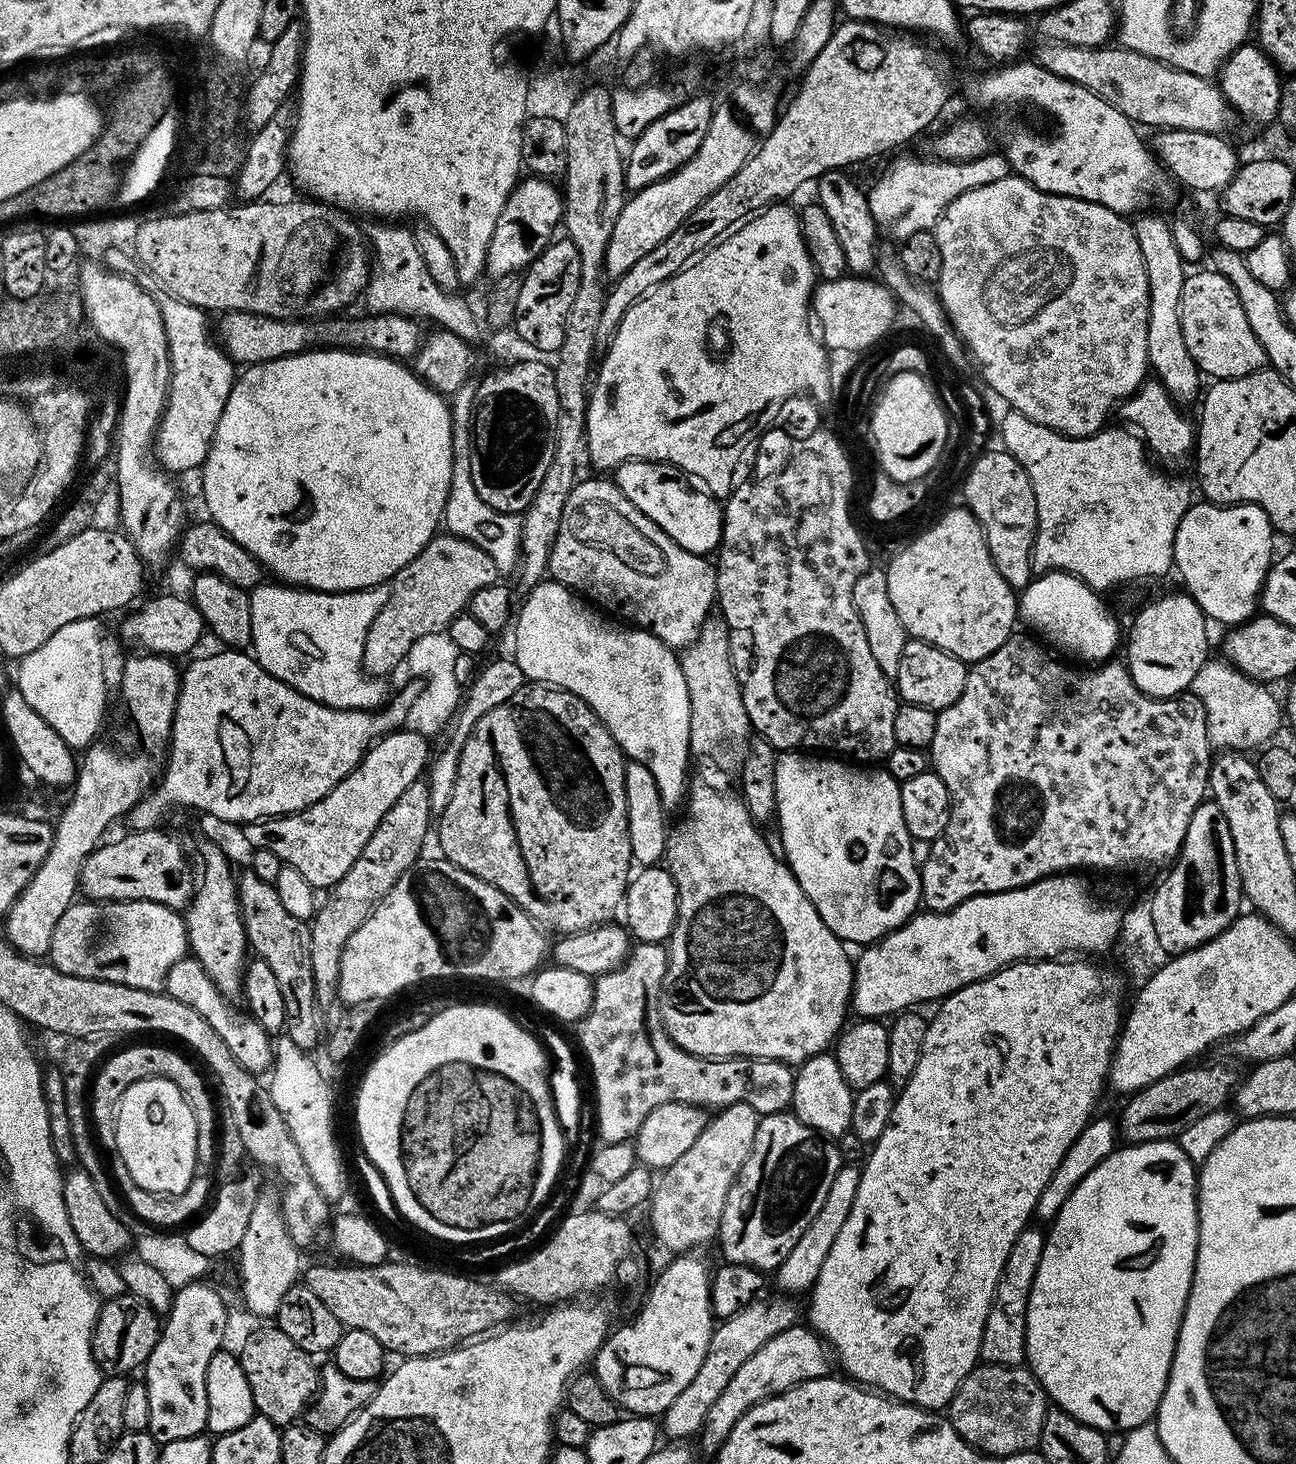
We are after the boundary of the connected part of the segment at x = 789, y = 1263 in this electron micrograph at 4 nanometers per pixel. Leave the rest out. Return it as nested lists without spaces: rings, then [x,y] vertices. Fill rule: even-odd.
[[[845,1163],[838,1170],[838,1174],[834,1174],[834,1182],[830,1186],[829,1192],[826,1193],[826,1202],[822,1202],[822,1210],[818,1210],[818,1215],[814,1217],[814,1222],[810,1222],[810,1226],[806,1226],[806,1230],[802,1234],[802,1238],[798,1238],[798,1242],[794,1242],[794,1250],[790,1250],[790,1254],[786,1254],[784,1261],[774,1269],[776,1284],[782,1291],[784,1291],[781,1293],[807,1293],[809,1289],[811,1289],[812,1285],[816,1283],[818,1270],[822,1270],[822,1262],[826,1262],[826,1254],[830,1254],[830,1246],[834,1246],[834,1241],[838,1238],[838,1234],[842,1231],[842,1225],[846,1223],[846,1217],[849,1216],[850,1210],[854,1206],[854,1197],[858,1195],[860,1174],[861,1169],[857,1167],[857,1165],[850,1163]]]

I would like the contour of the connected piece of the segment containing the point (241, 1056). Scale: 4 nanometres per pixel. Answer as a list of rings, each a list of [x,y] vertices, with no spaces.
[[[185,954],[181,960],[174,962],[174,966],[170,966],[166,992],[167,995],[178,998],[178,1002],[186,1002],[190,1010],[198,1010],[198,1014],[202,1014],[202,1018],[206,1018],[206,1022],[214,1026],[214,1034],[218,1034],[218,1038],[226,1042],[230,1054],[234,1054],[236,1061],[246,1071],[261,1074],[260,1072],[267,1073],[271,1069],[274,1063],[273,1037],[266,1030],[262,1030],[262,1026],[258,1026],[253,1016],[232,1012],[231,1006],[228,1005],[231,1004],[229,997],[223,996],[214,986],[214,982],[202,970],[195,956]]]

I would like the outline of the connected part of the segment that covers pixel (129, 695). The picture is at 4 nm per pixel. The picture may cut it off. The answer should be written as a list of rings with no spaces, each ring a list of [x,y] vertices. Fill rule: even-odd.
[[[132,654],[136,656],[132,656],[128,661],[124,664],[124,669],[120,672],[120,696],[124,699],[124,708],[128,711],[128,716],[132,719],[132,728],[136,731],[136,740],[140,745],[137,746],[136,749],[131,752],[128,748],[119,748],[116,744],[100,744],[101,742],[96,742],[91,745],[83,753],[83,758],[79,761],[77,770],[76,770],[76,778],[74,787],[71,789],[72,797],[68,800],[68,805],[64,808],[64,813],[60,816],[60,821],[55,821],[54,831],[52,833],[52,845],[50,846],[50,850],[46,854],[46,858],[42,862],[42,866],[38,866],[38,870],[34,874],[34,878],[30,878],[30,882],[26,887],[22,890],[22,894],[12,905],[10,906],[10,910],[8,911],[8,915],[3,917],[2,924],[4,924],[4,932],[3,935],[6,937],[9,944],[12,945],[16,951],[20,952],[24,956],[31,956],[33,958],[44,958],[49,955],[52,951],[52,939],[54,938],[54,926],[58,926],[58,918],[62,918],[62,914],[66,914],[66,910],[68,907],[73,904],[73,902],[77,899],[78,889],[80,887],[80,871],[82,870],[82,866],[84,865],[84,860],[91,854],[95,848],[105,839],[104,831],[107,830],[108,827],[111,826],[112,823],[115,822],[116,819],[119,818],[123,812],[128,812],[137,807],[140,801],[144,799],[146,793],[153,787],[154,781],[152,779],[157,779],[158,773],[161,771],[162,765],[166,760],[166,745],[169,743],[170,737],[172,735],[172,723],[175,718],[175,706],[178,702],[180,685],[181,685],[181,673],[176,670],[175,666],[172,664],[173,661],[169,659],[167,656],[153,656],[151,654]]]

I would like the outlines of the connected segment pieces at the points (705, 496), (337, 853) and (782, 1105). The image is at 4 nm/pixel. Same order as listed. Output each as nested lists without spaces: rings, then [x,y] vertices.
[[[628,460],[614,472],[616,487],[638,506],[638,510],[642,510],[642,514],[646,514],[646,518],[650,518],[650,522],[674,538],[682,550],[707,557],[719,549],[724,538],[724,514],[717,497],[704,490],[695,492],[687,482],[673,465],[651,460]]]
[[[407,730],[382,736],[368,748],[360,764],[320,801],[289,816],[273,816],[243,825],[249,849],[270,850],[270,854],[278,854],[281,865],[298,870],[312,888],[331,890],[354,866],[383,815],[411,783],[425,775],[430,763],[428,742],[427,735]]]
[[[637,943],[624,963],[595,977],[592,1005],[584,1019],[579,1021],[578,1028],[580,1044],[588,1055],[592,1080],[596,1083],[596,1128],[600,1131],[601,1141],[604,1144],[625,1143],[635,1137],[646,1114],[650,1114],[654,1106],[662,1106],[666,1102],[694,1104],[705,1110],[730,1104],[749,1104],[761,1117],[789,1111],[796,1081],[795,1071],[789,1065],[777,1060],[749,1060],[743,1056],[691,1056],[670,1039],[664,1028],[664,1019],[660,1016],[658,999],[667,969],[668,949],[664,944]]]

